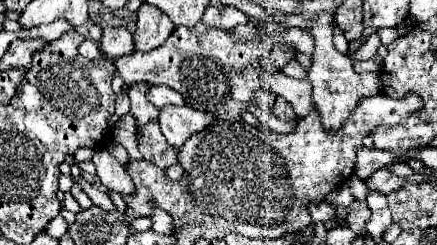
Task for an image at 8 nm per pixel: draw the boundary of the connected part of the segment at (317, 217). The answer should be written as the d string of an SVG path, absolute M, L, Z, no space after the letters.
M325 200L323 202L311 202L307 206L307 210L309 210L309 216L311 216L311 224L329 222L329 220L335 218L335 206L327 204Z

